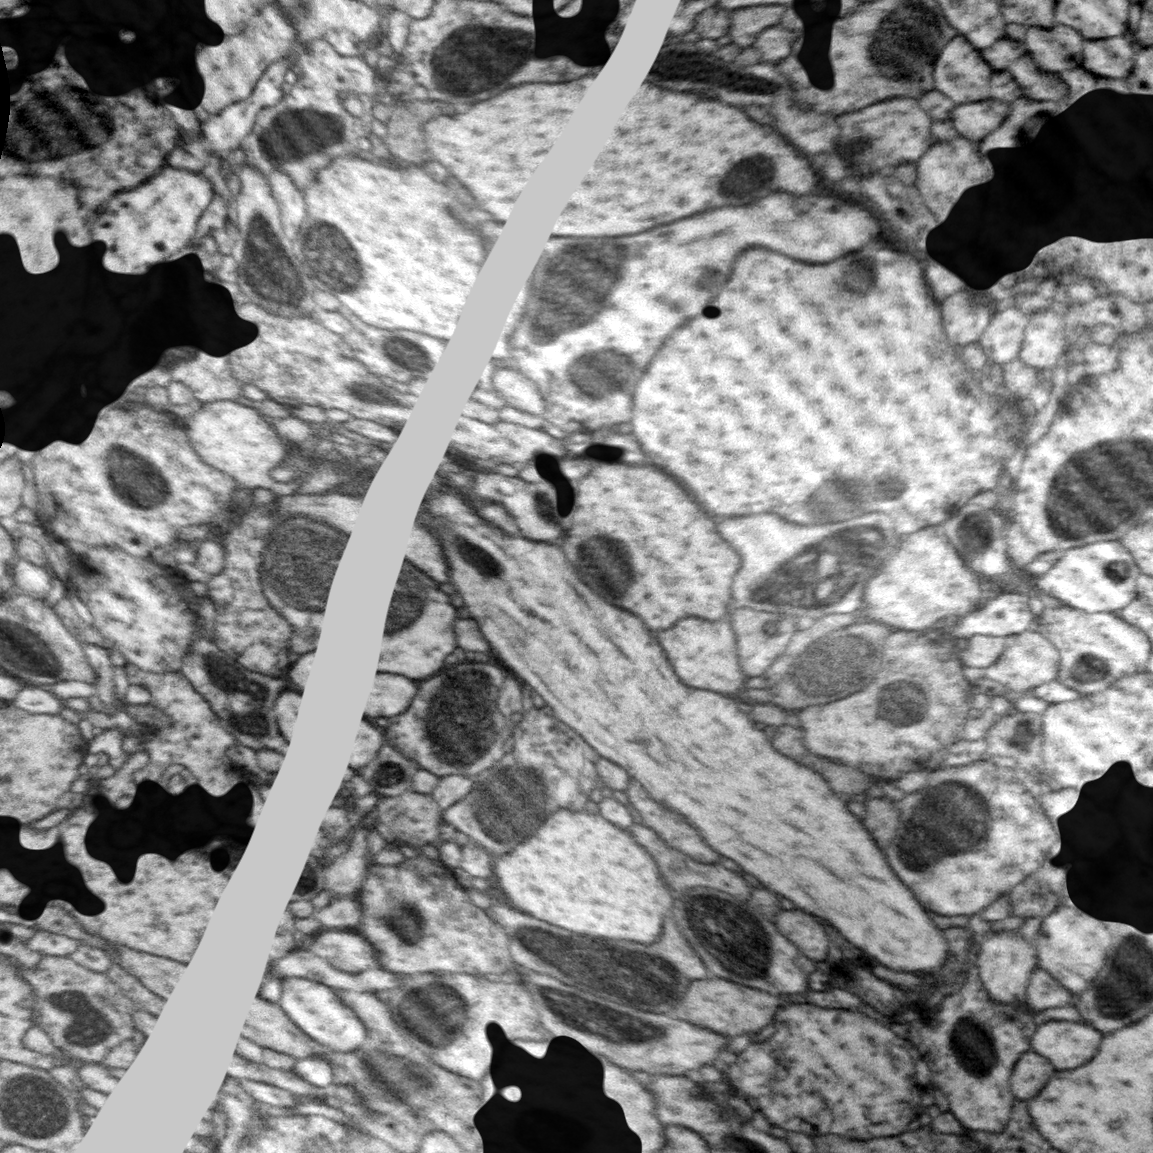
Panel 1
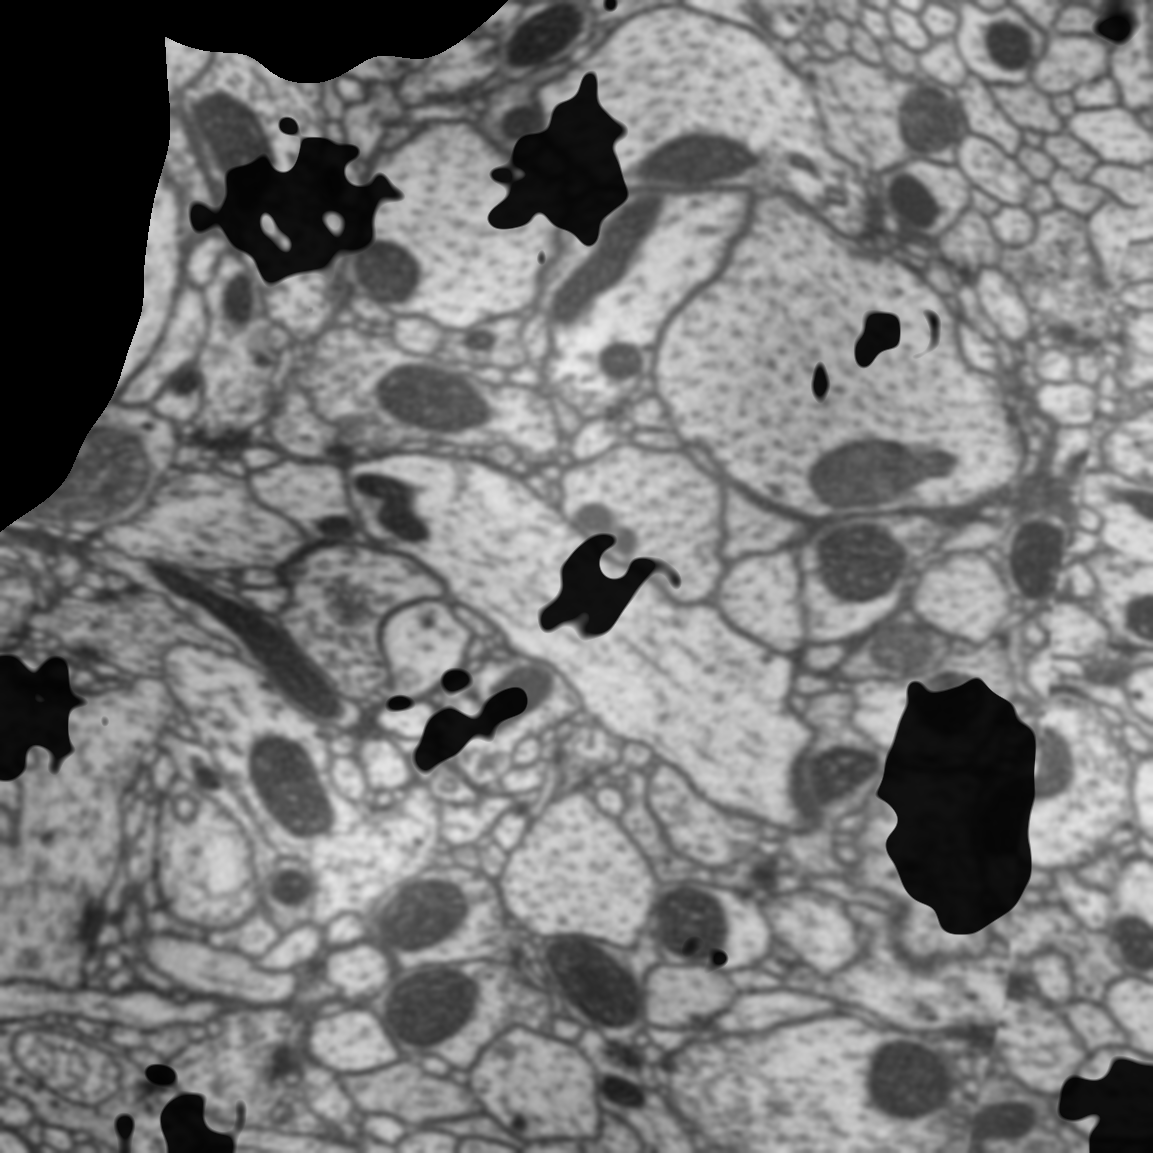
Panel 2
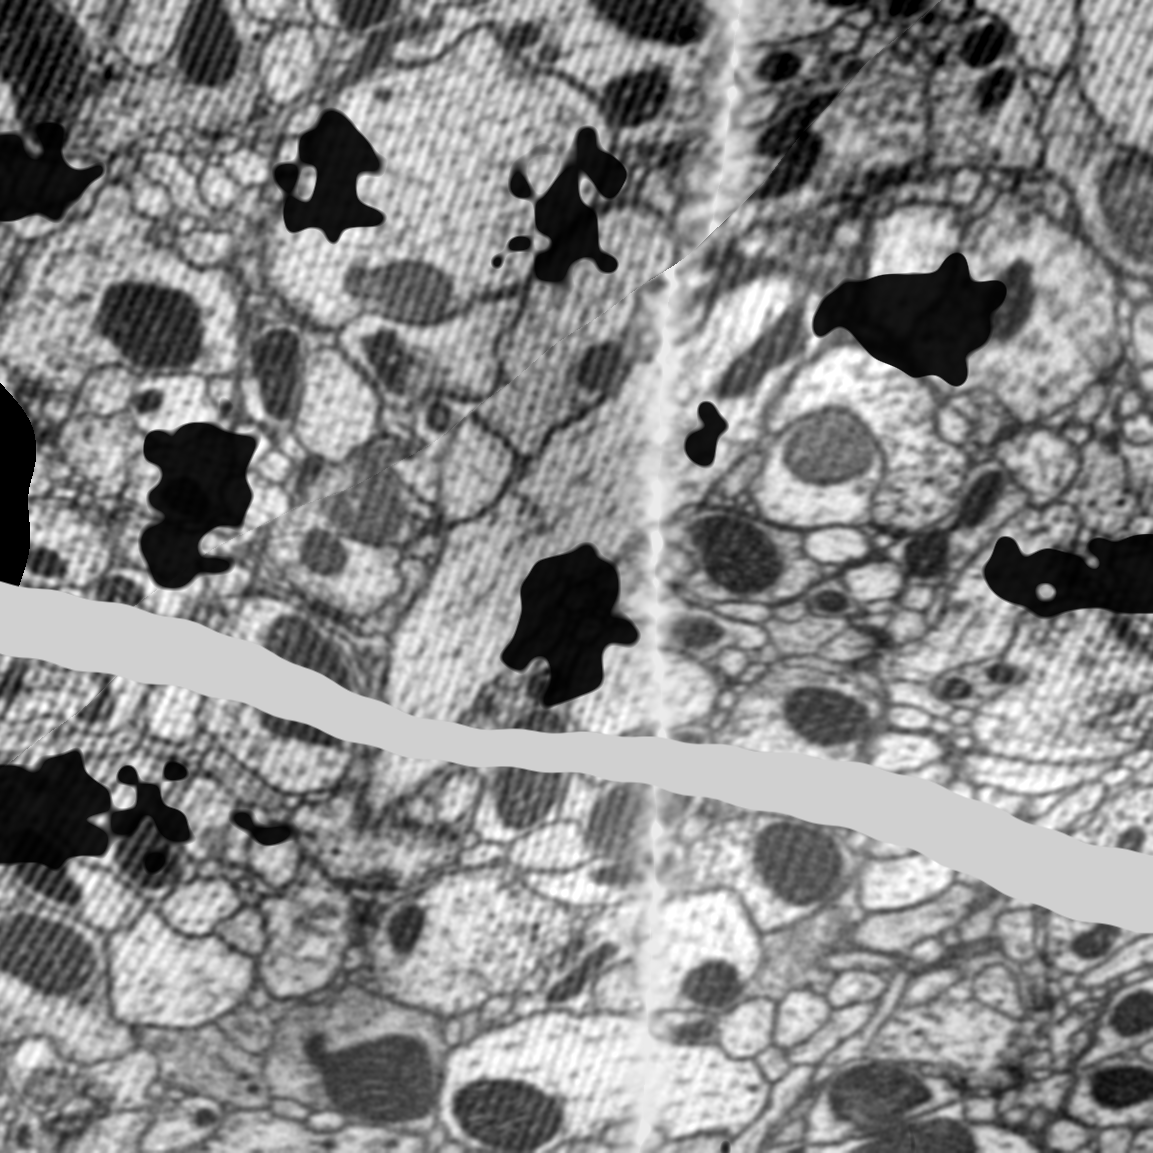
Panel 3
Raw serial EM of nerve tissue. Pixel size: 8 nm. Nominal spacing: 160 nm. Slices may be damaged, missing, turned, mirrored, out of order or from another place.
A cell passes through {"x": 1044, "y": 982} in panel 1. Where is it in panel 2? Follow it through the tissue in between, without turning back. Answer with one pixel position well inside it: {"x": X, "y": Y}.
{"x": 1092, "y": 908}

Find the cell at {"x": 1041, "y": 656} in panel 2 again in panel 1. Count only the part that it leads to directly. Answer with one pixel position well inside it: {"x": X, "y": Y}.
{"x": 1028, "y": 663}

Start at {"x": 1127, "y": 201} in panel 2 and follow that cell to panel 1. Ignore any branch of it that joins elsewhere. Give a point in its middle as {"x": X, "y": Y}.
{"x": 1114, "y": 58}

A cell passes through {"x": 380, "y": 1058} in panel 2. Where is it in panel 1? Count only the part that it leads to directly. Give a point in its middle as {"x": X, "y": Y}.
{"x": 318, "y": 1012}

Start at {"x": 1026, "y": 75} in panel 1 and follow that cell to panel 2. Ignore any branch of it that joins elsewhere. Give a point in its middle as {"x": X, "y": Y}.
{"x": 1081, "y": 199}

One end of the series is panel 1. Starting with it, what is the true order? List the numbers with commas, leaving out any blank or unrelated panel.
1, 3, 2

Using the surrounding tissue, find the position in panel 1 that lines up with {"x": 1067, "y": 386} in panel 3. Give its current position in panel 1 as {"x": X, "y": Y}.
{"x": 86, "y": 538}

